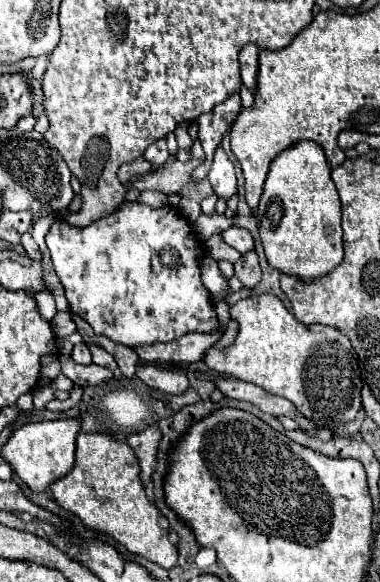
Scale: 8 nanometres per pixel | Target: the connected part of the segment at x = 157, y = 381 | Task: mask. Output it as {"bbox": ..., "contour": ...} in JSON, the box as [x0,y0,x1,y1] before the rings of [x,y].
{"bbox":[136,365,188,395],"contour":[[[140,365],[136,377],[152,389],[160,389],[172,395],[184,393],[188,389],[188,377],[184,369],[160,369],[152,365]]]}

